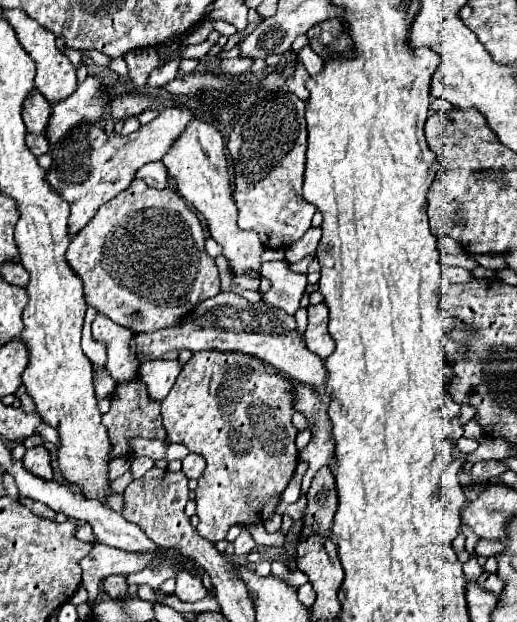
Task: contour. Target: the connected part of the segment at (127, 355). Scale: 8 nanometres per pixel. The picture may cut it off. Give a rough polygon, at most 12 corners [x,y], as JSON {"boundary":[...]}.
{"boundary":[[99,313],[93,339],[105,345],[115,381],[137,375],[135,339]]}

